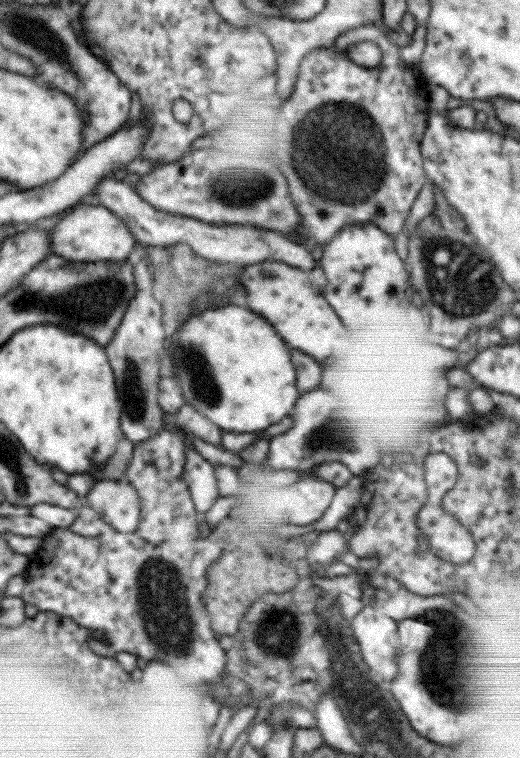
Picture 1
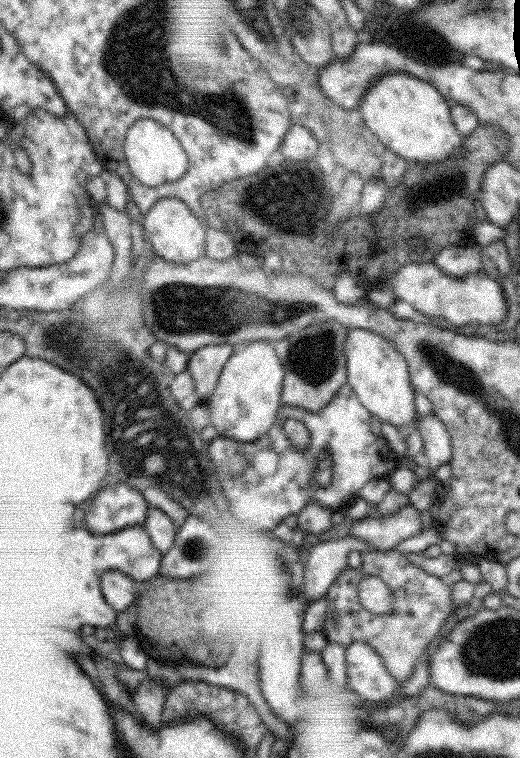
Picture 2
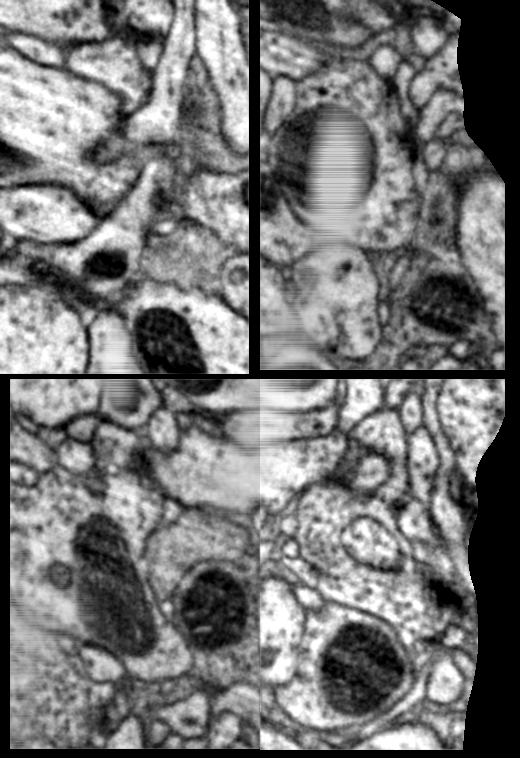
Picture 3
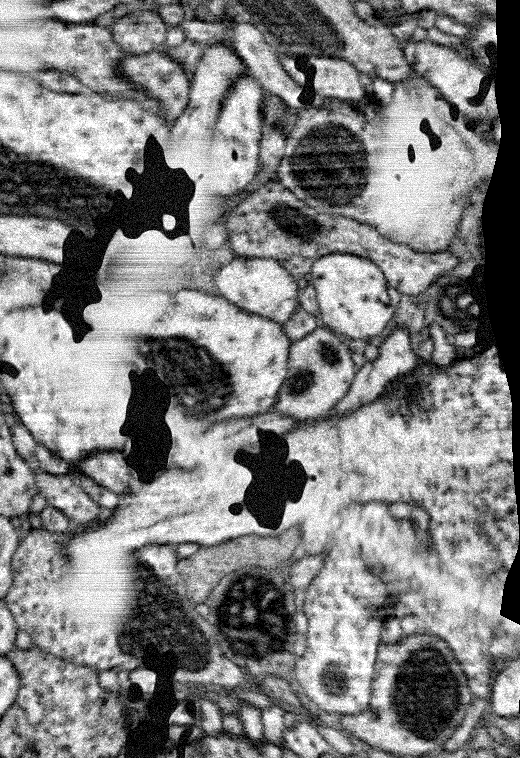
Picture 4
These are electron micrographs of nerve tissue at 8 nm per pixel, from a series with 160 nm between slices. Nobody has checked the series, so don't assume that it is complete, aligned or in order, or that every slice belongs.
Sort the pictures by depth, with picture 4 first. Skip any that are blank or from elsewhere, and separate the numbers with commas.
4, 3, 1, 2

